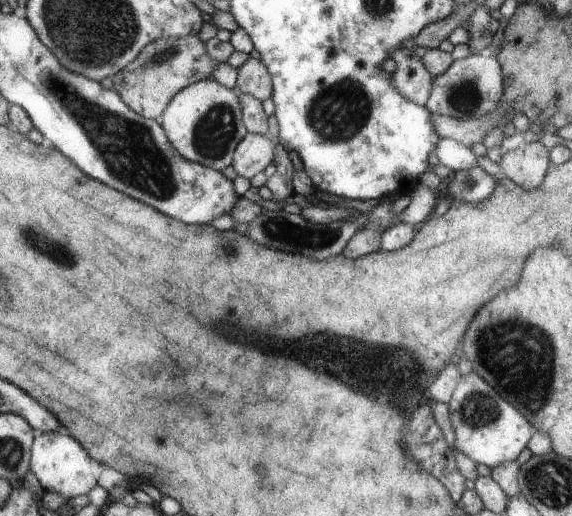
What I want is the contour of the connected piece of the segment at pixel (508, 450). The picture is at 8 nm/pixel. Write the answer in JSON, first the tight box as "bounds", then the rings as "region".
{"bounds":[447,373,533,469],"region":[[[475,373],[461,376],[457,384],[447,403],[450,427],[456,436],[455,450],[476,465],[485,465],[491,469],[515,461],[533,438],[533,427],[525,421],[523,413],[509,405]]]}

